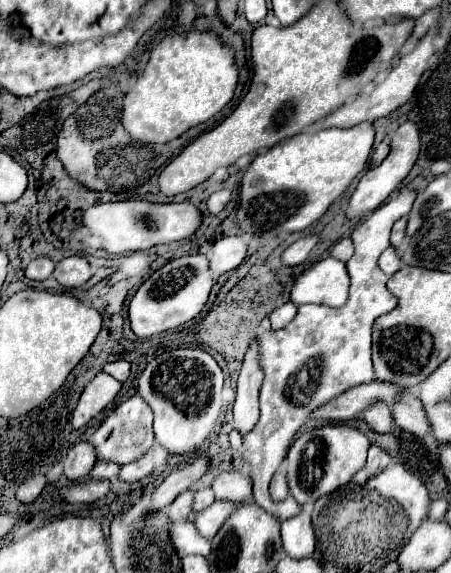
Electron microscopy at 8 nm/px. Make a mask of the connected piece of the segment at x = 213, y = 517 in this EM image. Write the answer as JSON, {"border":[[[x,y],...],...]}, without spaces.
{"border":[[[214,501],[210,507],[196,513],[194,525],[196,525],[198,533],[204,539],[212,539],[216,535],[216,531],[222,527],[222,521],[226,521],[234,509],[236,509],[236,505],[230,501]]]}

